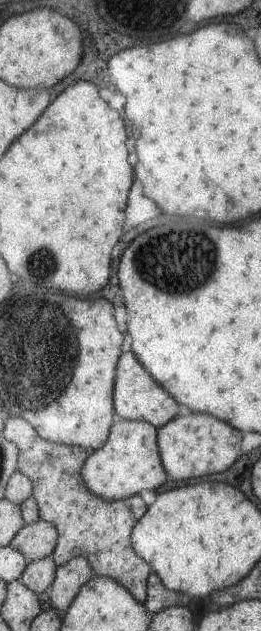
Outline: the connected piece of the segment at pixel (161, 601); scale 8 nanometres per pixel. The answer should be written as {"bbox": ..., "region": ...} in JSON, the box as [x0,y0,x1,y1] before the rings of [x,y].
{"bbox":[145,572,191,615],"region":[[[151,572],[146,579],[145,609],[153,615],[173,606],[187,607],[191,597],[187,594],[174,592],[163,587],[159,576]]]}

